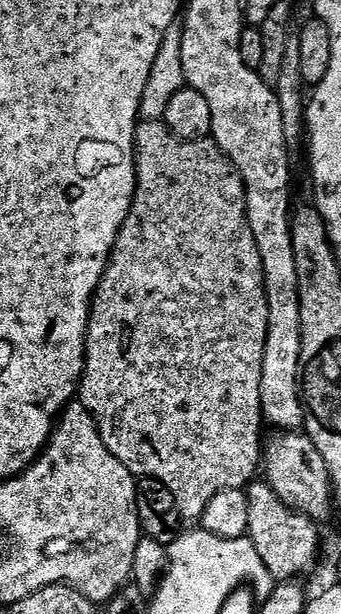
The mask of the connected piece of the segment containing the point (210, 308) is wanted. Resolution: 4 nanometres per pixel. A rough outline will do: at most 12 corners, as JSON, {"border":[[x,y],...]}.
{"border":[[138,124],[77,397],[183,523],[264,462],[264,264],[217,142]]}

